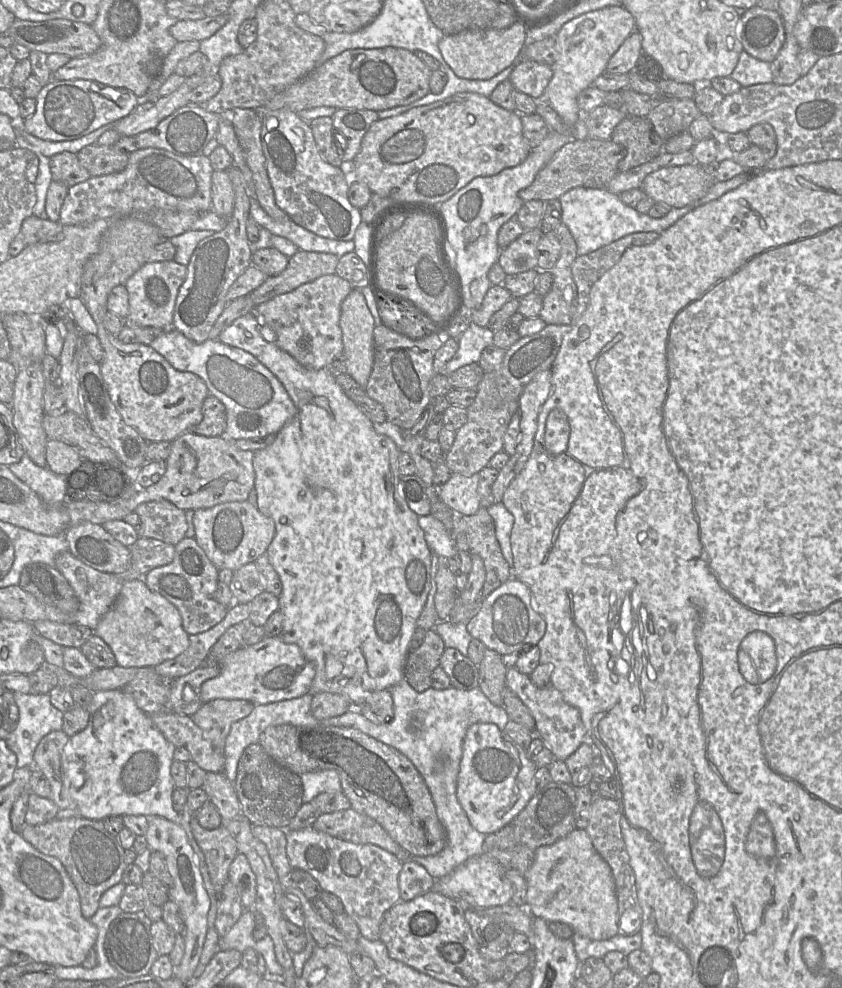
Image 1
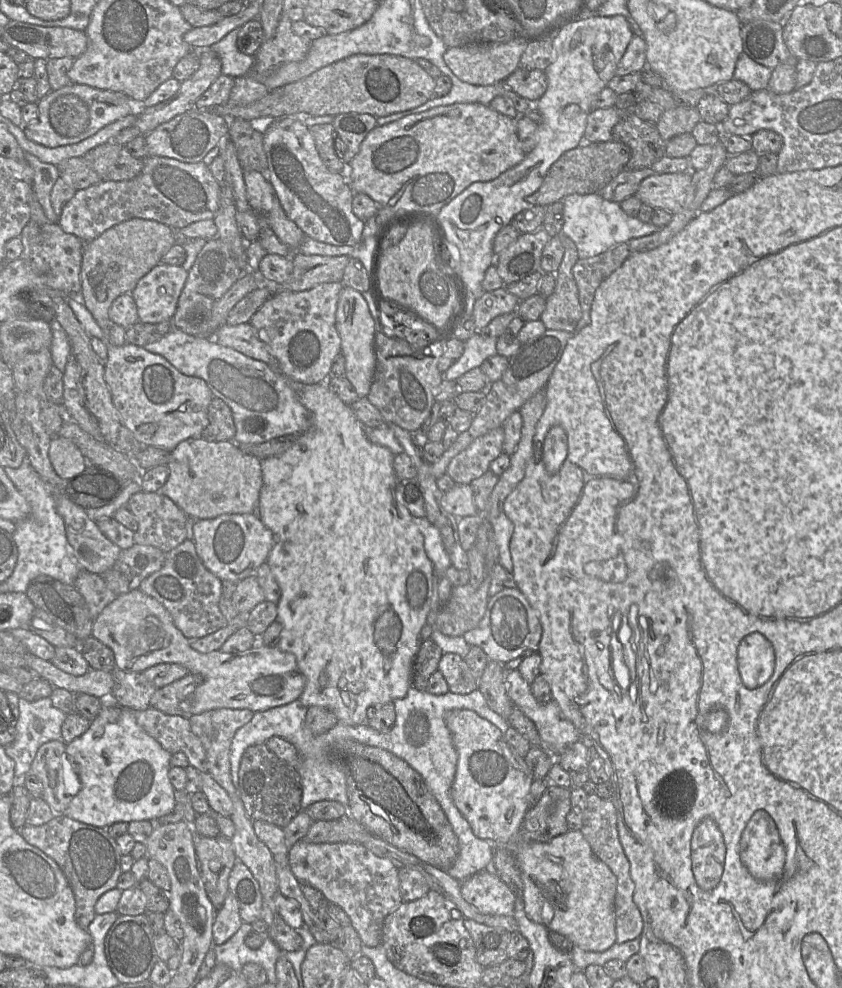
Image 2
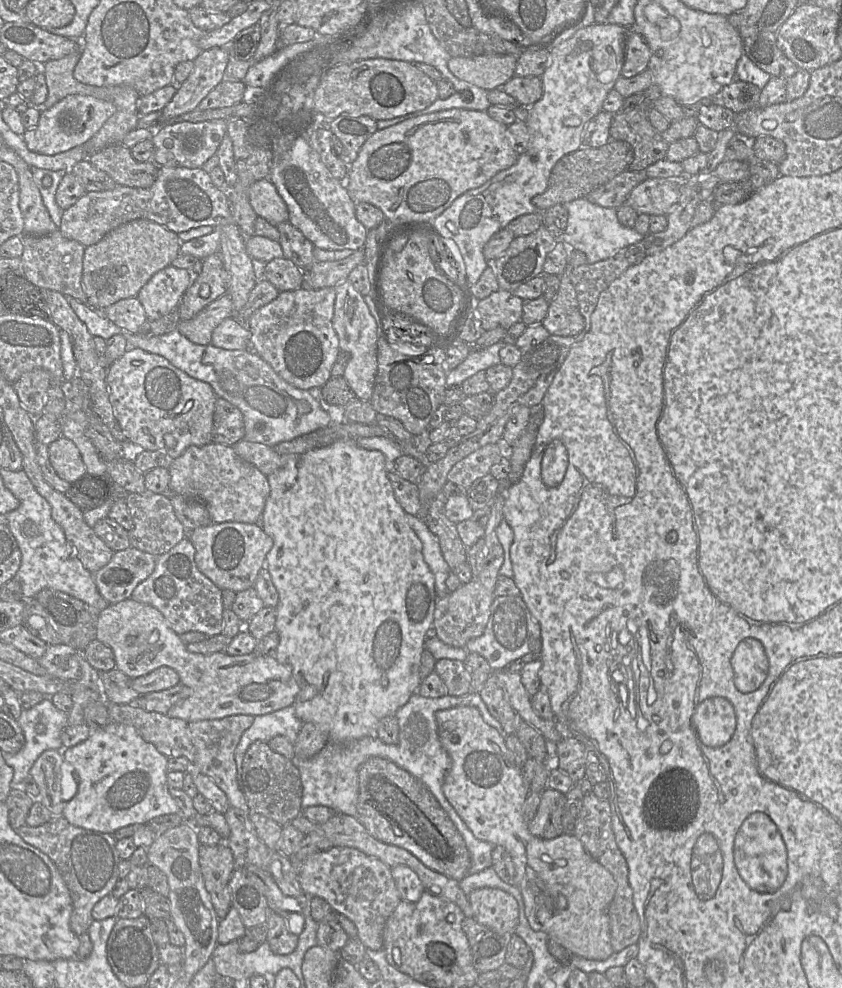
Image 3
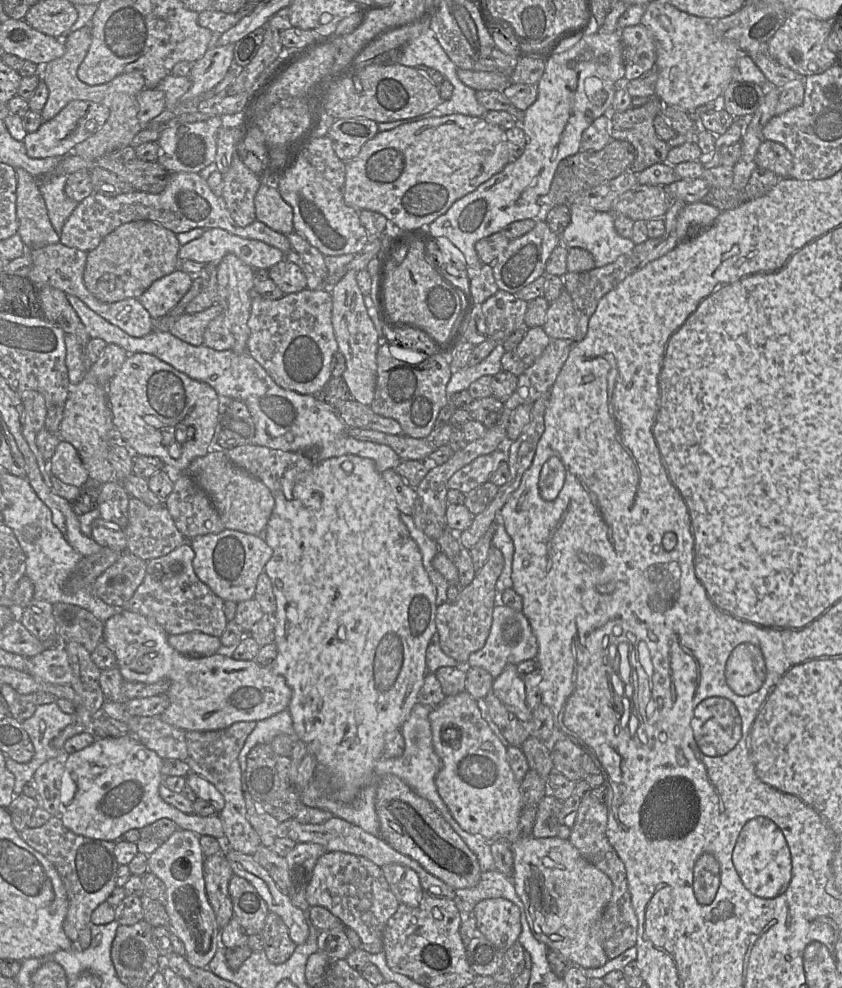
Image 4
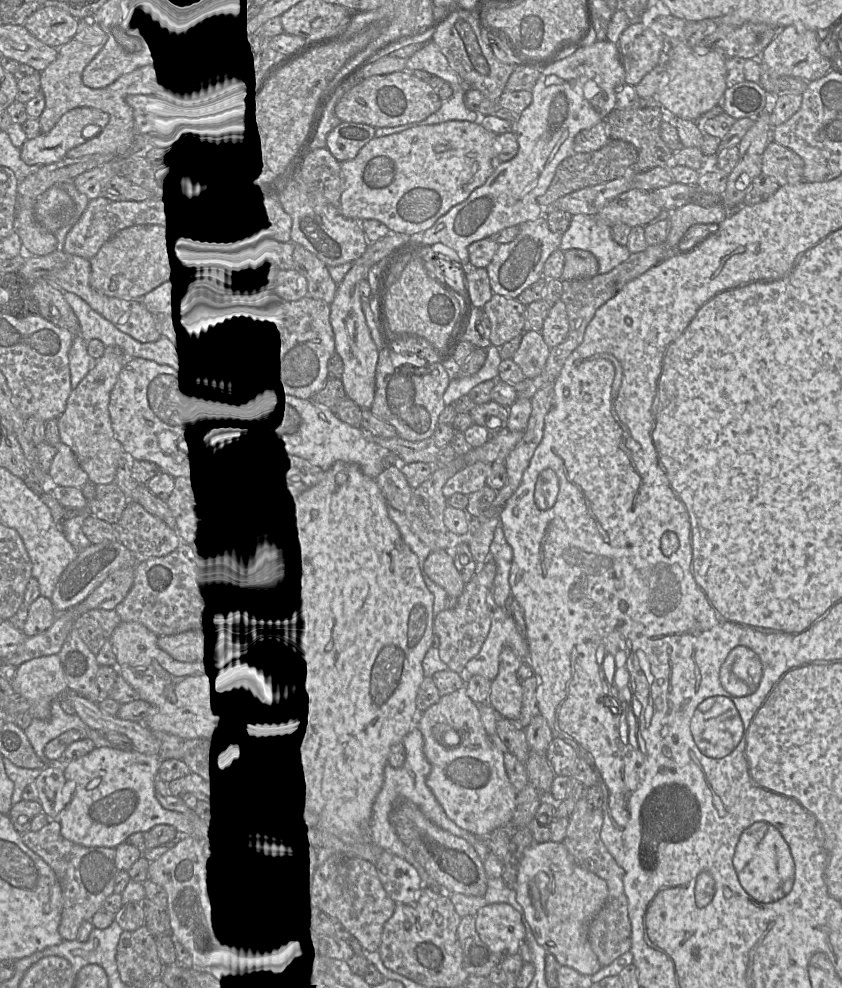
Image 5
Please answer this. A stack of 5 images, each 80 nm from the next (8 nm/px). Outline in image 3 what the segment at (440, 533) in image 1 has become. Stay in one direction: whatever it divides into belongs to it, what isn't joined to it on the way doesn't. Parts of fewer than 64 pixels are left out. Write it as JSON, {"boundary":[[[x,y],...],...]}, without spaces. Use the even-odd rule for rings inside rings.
{"boundary":[[[406,513],[406,519],[422,543],[424,561],[434,575],[436,599],[443,597],[448,593],[446,579],[452,570],[442,555],[439,539],[417,516]]]}

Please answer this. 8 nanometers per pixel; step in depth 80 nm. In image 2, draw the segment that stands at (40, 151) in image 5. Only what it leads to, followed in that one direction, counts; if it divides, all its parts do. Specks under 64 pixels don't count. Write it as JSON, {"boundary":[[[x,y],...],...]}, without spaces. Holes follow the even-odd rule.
{"boundary":[[[76,83],[50,91],[37,104],[38,118],[23,125],[23,130],[29,140],[49,148],[76,144],[105,126],[134,113],[136,107],[123,93]]]}

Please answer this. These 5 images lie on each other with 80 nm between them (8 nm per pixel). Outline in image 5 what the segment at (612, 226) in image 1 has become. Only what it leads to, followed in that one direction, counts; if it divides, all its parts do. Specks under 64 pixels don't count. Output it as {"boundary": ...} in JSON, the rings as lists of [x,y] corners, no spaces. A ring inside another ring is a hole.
{"boundary":[[[576,214],[568,230],[562,234],[560,249],[573,248],[592,252],[599,262],[599,273],[608,273],[631,255],[627,246],[614,241],[612,227],[596,215]]]}

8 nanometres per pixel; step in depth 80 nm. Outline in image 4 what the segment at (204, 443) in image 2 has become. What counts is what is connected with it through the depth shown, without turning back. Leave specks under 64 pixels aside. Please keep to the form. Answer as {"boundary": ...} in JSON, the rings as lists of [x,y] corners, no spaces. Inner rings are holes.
{"boundary":[[[213,447],[205,456],[193,460],[185,473],[209,496],[225,529],[260,536],[273,512],[274,497],[264,483],[233,464],[225,451]]]}

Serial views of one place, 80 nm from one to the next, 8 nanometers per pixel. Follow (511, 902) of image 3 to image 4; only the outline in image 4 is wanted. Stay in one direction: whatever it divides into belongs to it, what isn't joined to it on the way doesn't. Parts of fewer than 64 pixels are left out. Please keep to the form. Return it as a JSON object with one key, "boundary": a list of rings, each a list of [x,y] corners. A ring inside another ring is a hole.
{"boundary":[[[489,898],[479,901],[472,915],[485,938],[500,951],[506,952],[522,931],[520,909],[505,898]]]}

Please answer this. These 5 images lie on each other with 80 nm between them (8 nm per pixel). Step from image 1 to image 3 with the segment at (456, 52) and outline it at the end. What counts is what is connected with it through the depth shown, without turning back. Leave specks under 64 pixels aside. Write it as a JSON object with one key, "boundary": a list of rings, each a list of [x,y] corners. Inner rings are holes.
{"boundary":[[[485,54],[473,57],[451,57],[449,70],[459,79],[486,90],[503,89],[503,85],[515,76],[519,56],[512,54]]]}

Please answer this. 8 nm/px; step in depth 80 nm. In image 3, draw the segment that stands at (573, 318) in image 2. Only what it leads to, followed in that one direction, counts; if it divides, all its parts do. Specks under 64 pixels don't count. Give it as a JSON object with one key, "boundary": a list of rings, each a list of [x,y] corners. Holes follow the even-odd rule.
{"boundary":[[[568,256],[568,265],[565,271],[560,275],[560,286],[557,295],[555,298],[550,301],[548,313],[544,320],[542,321],[543,326],[548,330],[552,335],[557,336],[576,336],[584,328],[584,317],[582,316],[579,303],[577,300],[577,293],[571,282],[570,278],[571,267],[569,265],[569,256]]]}

